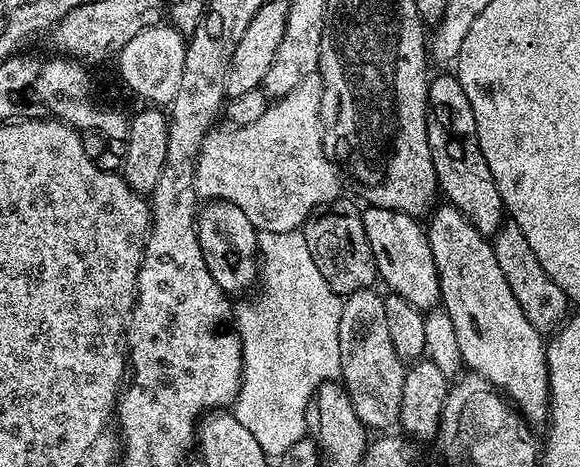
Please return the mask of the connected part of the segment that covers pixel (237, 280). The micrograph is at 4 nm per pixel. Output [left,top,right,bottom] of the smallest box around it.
[196,199,260,293]

